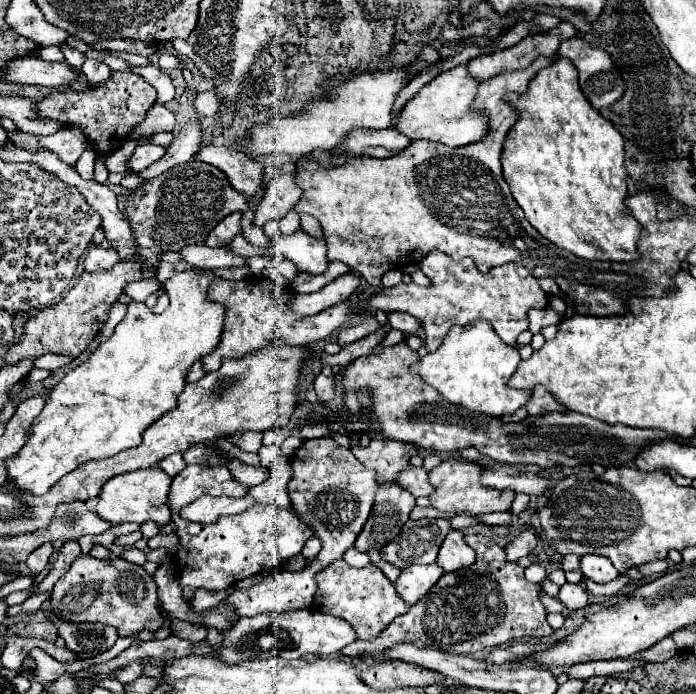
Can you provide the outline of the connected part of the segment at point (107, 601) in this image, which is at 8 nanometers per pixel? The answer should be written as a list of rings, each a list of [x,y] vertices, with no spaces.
[[[80,555],[72,561],[68,573],[54,585],[50,595],[52,615],[72,623],[90,621],[112,625],[120,637],[142,629],[154,633],[164,625],[164,613],[158,605],[156,593],[152,593],[152,581],[154,579],[144,571],[144,567],[124,559],[96,559],[92,555]]]

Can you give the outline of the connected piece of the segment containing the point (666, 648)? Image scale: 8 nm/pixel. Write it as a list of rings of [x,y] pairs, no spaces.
[[[670,637],[662,639],[658,645],[654,645],[652,649],[646,649],[644,653],[638,653],[634,659],[636,661],[666,661],[670,655],[674,655],[678,649],[674,645],[674,641]]]

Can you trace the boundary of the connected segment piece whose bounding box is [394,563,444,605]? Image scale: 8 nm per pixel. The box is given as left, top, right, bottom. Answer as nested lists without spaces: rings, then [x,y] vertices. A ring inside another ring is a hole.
[[[436,563],[430,565],[410,565],[406,569],[402,569],[396,585],[396,591],[402,595],[404,601],[408,601],[410,605],[414,605],[416,601],[420,601],[430,587],[442,577],[442,569]]]

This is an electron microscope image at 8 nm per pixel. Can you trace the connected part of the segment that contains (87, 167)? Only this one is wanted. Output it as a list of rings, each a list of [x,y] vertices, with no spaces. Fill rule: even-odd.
[[[88,145],[84,149],[84,153],[80,155],[78,163],[76,163],[76,169],[78,173],[84,177],[84,179],[94,179],[94,161],[96,161],[96,151],[94,151],[94,145]]]

